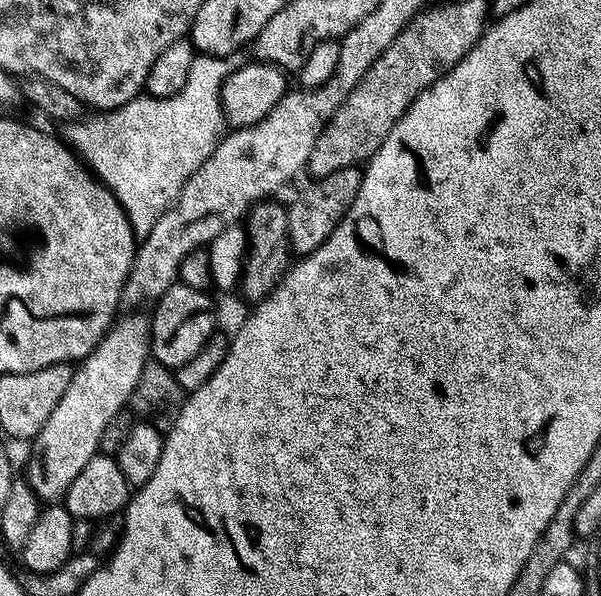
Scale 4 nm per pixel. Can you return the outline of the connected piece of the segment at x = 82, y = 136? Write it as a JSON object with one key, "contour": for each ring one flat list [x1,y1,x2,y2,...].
{"contour":[[236,50,226,58,199,53,190,66,189,79,180,92,170,97,139,94,118,109,99,111,82,116,63,125,63,139,90,167,111,193,122,204,138,240,150,234,158,220,176,201,189,176,209,159,226,132,224,113,221,110,220,88,224,79,250,60,247,51]]}

